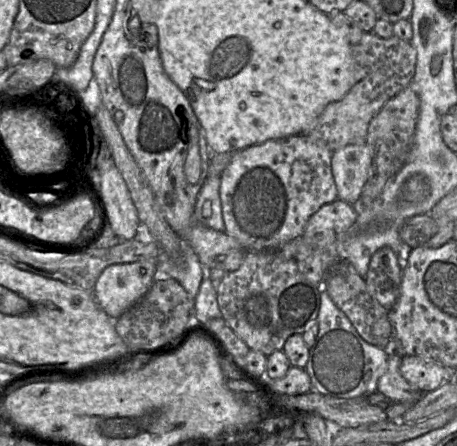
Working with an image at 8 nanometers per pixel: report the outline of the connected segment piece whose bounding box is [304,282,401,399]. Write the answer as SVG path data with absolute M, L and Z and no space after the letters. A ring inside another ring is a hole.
M323 282L317 286L320 293L319 312L316 318L319 329L314 344L309 348L308 361L304 368L311 379L309 392L340 399L365 397L376 392L378 381L386 371L388 350L401 354L394 342L394 330L389 349L366 342L346 314L332 301Z

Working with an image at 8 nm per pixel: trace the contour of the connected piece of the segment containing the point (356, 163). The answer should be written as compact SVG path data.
M366 143L351 144L332 152L331 171L337 198L357 205L370 175L371 151Z

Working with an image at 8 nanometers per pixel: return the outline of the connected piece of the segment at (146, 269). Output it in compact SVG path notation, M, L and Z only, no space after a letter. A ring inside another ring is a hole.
M156 260L109 265L98 277L93 295L99 306L117 319L150 289L155 271Z

